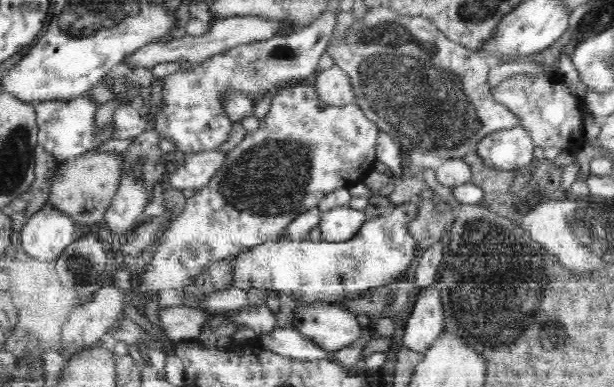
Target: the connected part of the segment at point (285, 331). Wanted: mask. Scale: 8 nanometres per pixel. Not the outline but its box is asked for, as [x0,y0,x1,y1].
[257,326,331,359]

